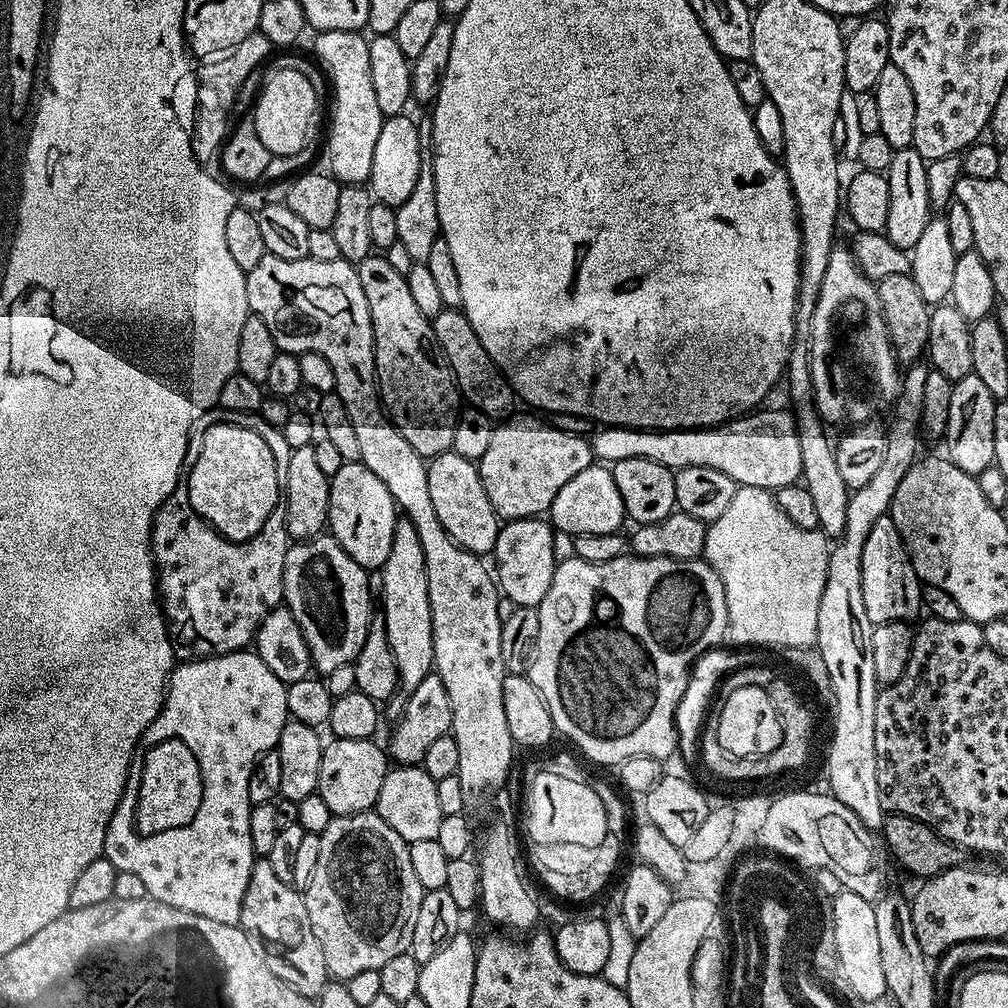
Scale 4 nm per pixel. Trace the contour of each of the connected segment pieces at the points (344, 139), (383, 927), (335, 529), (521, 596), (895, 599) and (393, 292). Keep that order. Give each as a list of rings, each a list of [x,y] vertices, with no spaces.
[[[330,30],[319,33],[316,56],[324,63],[332,79],[332,125],[328,128],[327,171],[344,186],[360,186],[367,181],[370,165],[374,163],[374,146],[378,130],[386,117],[378,110],[374,98],[374,82],[370,82],[370,54],[368,40],[360,32]]]
[[[375,811],[359,812],[353,816],[333,816],[319,838],[318,866],[314,866],[314,874],[307,888],[303,889],[302,895],[306,902],[306,914],[310,914],[310,927],[314,929],[316,944],[322,946],[322,954],[326,957],[329,977],[340,982],[347,982],[350,978],[354,978],[354,974],[362,974],[362,970],[380,970],[382,966],[386,966],[386,962],[390,962],[390,958],[398,958],[398,954],[411,949],[414,922],[418,918],[418,906],[422,906],[425,891],[422,882],[418,882],[417,876],[414,875],[414,865],[410,863],[408,841],[403,840],[395,830],[390,830],[390,826],[386,826],[386,822],[382,822],[382,818],[376,815]]]
[[[344,462],[328,481],[327,531],[346,550],[358,566],[365,570],[383,568],[394,542],[394,526],[398,519],[395,498],[386,490],[382,478],[359,462]]]
[[[534,516],[510,520],[501,527],[494,549],[497,568],[495,571],[498,573],[499,591],[507,599],[509,596],[513,605],[536,608],[542,598],[546,598],[546,590],[550,590],[550,582],[554,578],[558,563],[554,556],[553,533],[554,529],[547,519]]]
[[[891,515],[874,522],[866,546],[862,546],[862,606],[864,619],[872,626],[912,622],[922,612],[922,581],[916,575],[908,548]]]
[[[370,254],[358,265],[362,294],[370,306],[372,345],[376,359],[376,382],[380,403],[402,438],[425,458],[440,456],[452,447],[454,384],[450,373],[434,351],[429,317],[418,310],[410,295],[408,277],[398,274],[382,254]]]

